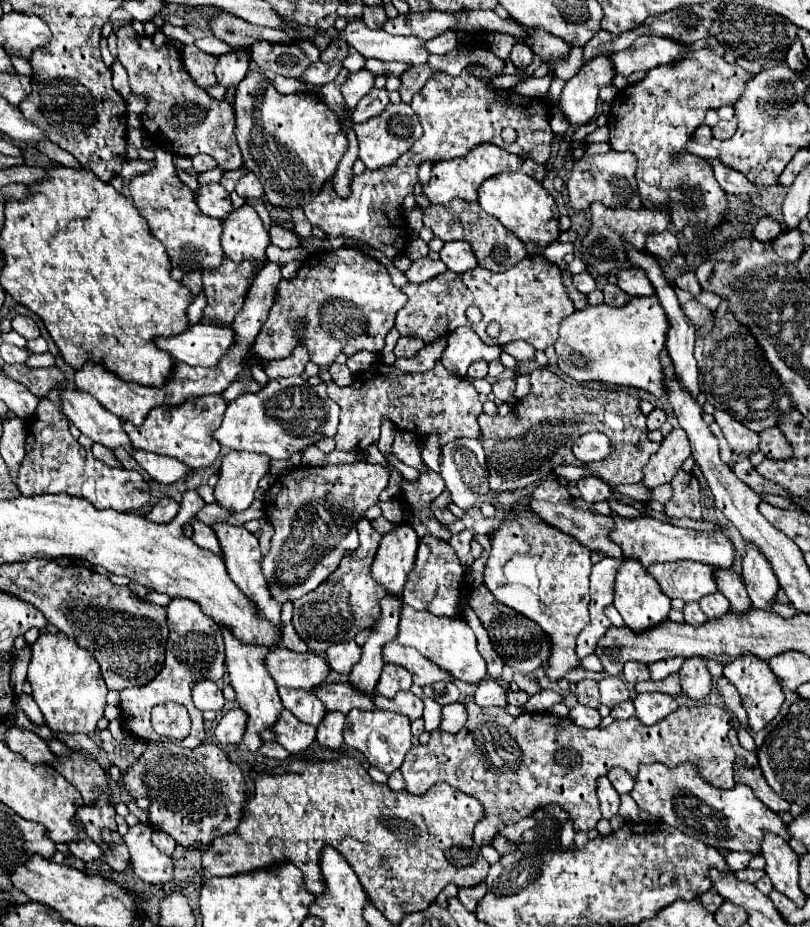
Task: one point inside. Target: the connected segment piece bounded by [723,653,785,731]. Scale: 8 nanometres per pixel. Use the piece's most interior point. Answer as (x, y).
(762, 695)

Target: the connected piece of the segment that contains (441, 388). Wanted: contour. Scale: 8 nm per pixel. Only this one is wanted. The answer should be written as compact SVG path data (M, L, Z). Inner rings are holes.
M377 361L369 371L357 375L349 387L337 387L333 381L329 381L327 395L341 409L335 435L335 447L339 451L367 451L369 445L377 443L383 419L391 421L399 431L437 435L441 447L453 439L481 437L477 417L483 411L475 387L467 379L449 373L441 361L437 361L435 367L425 373L405 373L397 367Z

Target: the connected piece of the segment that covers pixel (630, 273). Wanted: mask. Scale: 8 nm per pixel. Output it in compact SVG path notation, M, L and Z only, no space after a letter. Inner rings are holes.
M621 269L617 273L617 285L631 297L649 297L653 295L653 285L639 269Z

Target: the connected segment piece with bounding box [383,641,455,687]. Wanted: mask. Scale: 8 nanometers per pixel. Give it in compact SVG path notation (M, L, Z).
M397 641L385 645L383 657L385 657L387 663L405 667L405 669L413 675L413 683L417 683L419 687L433 685L433 683L437 683L437 681L455 681L451 673L447 673L445 669L441 669L439 665L433 665L433 663L431 663L429 659L425 659L417 649L413 649L413 647L403 647L403 645L399 645Z

